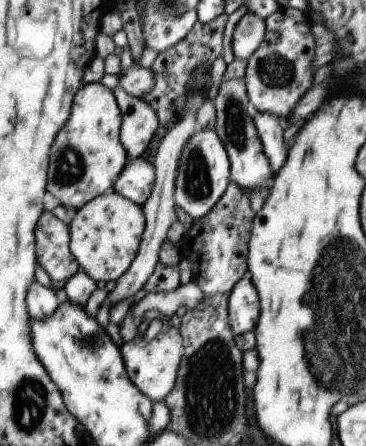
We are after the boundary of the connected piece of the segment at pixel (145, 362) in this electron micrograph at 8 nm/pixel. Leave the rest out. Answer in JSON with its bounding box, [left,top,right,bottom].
[120,321,184,403]

